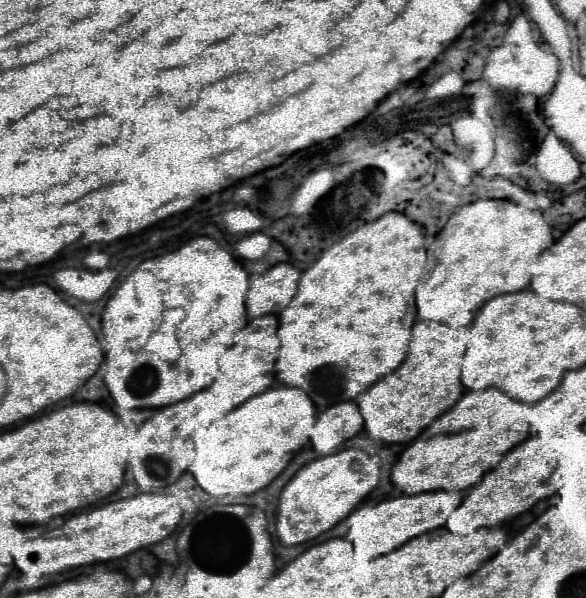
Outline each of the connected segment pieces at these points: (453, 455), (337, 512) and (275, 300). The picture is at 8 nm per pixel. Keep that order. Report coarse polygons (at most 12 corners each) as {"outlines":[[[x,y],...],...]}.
{"outlines":[[[469,390],[393,466],[405,494],[467,490],[529,438],[523,404]],[[359,448],[307,462],[281,492],[278,542],[303,544],[377,488]],[[281,262],[255,278],[249,318],[275,314],[297,294],[303,270]]]}

